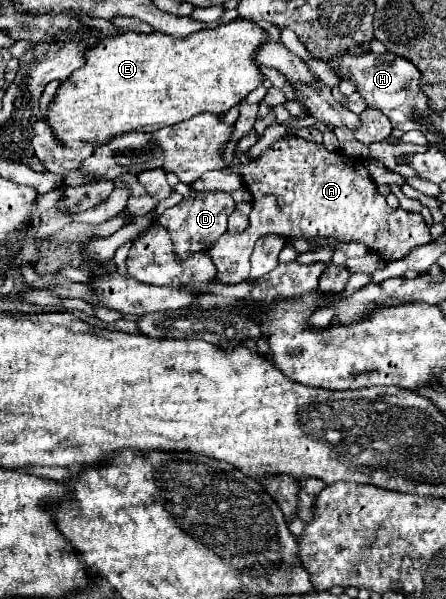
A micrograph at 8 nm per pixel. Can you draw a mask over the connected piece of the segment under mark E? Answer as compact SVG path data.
M247 19L221 23L213 29L203 29L187 37L175 39L165 33L141 35L127 31L111 35L99 41L99 45L95 45L95 49L87 53L87 63L75 73L71 73L65 83L59 85L55 99L51 101L45 113L45 121L55 133L57 143L77 149L85 143L101 145L125 133L153 133L161 127L187 121L205 111L225 115L233 105L243 101L265 79L251 59L251 55L265 39L267 33Z

